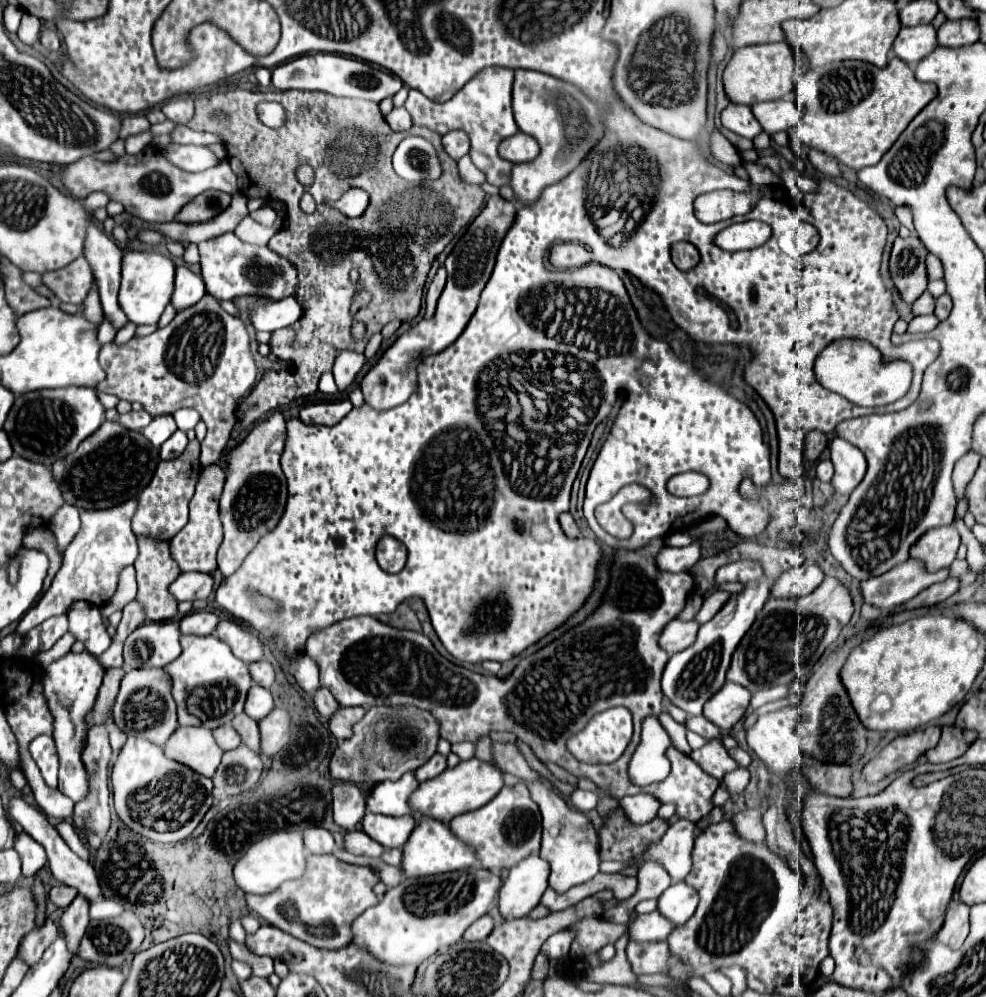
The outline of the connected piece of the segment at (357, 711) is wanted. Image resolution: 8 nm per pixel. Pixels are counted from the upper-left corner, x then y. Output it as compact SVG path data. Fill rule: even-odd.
M338 708L328 720L328 728L338 740L344 740L348 738L348 734L352 734L352 724L358 722L362 716L364 708Z

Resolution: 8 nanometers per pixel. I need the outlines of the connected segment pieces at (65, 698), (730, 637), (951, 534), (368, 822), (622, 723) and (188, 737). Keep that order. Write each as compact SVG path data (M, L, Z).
M68 652L62 658L54 660L46 668L44 676L44 696L48 698L48 706L54 714L54 742L60 754L60 774L58 774L58 790L78 802L88 792L84 764L80 762L80 754L86 742L86 714L94 706L98 688L102 684L104 666L98 662L98 656L90 652Z
M766 578L746 584L740 594L732 594L726 606L710 622L700 626L698 638L690 648L670 656L666 670L662 674L662 692L674 706L682 708L690 716L702 716L706 700L710 700L724 686L732 654L740 644L742 636L746 634L746 630L754 624L758 610L770 598L770 586L772 582Z
M940 526L936 530L928 530L916 546L910 550L910 558L924 562L924 568L928 572L938 572L942 568L948 568L958 552L960 546L960 534L958 530L950 526Z
M366 812L362 824L364 824L364 832L384 848L402 848L416 826L416 820L410 814L394 818L394 816Z
M608 708L604 712L594 714L590 718L590 722L580 732L570 736L566 742L566 748L580 762L612 764L614 760L618 760L622 756L630 738L632 738L632 714L630 714L630 710L628 708Z
M180 726L168 738L164 754L170 760L176 760L194 770L196 774L208 778L212 778L222 758L222 750L216 746L212 732L208 728L192 728L192 726Z

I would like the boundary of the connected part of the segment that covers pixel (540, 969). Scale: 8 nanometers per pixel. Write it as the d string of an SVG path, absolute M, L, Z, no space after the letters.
M540 952L534 960L534 966L532 966L532 978L534 980L544 980L546 972L548 972L548 956L544 952Z

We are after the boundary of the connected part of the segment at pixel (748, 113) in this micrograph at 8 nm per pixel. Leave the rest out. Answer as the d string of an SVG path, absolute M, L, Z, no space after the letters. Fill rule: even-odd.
M728 104L722 110L722 126L744 138L754 138L762 132L762 126L754 118L750 106L744 104Z

